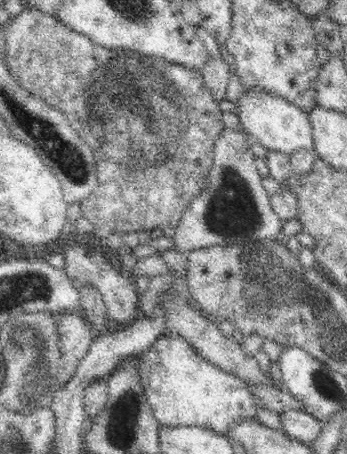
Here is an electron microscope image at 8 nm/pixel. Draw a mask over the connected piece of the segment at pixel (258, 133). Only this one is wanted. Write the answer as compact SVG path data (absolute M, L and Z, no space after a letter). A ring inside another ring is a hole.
M247 90L238 105L237 117L241 119L244 132L261 143L263 148L289 157L293 156L294 152L314 152L312 126L305 111L285 102L283 98L264 94L260 90Z

